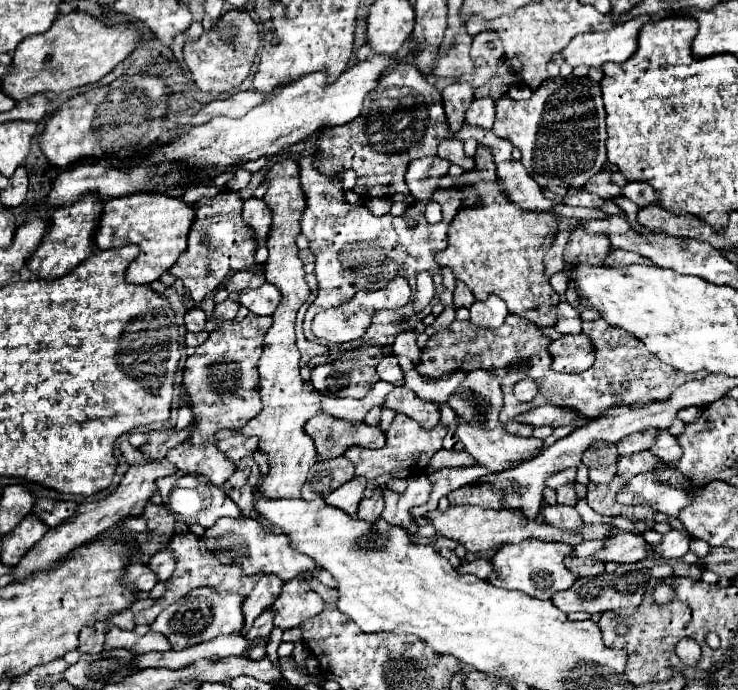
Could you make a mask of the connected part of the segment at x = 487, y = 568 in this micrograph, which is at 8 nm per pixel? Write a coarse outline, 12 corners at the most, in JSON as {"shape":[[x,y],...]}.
{"shape":[[475,559],[457,571],[487,579],[493,565],[487,559]]}

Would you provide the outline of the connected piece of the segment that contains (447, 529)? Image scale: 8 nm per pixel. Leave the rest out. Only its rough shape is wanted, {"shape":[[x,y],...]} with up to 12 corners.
{"shape":[[475,505],[429,513],[437,533],[467,551],[525,539],[579,545],[607,539],[611,523],[561,531],[521,509]]}

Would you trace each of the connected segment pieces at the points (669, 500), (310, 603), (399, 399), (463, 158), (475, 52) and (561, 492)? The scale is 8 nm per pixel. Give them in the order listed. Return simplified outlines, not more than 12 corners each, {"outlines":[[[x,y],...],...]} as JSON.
{"outlines":[[[655,471],[635,475],[617,501],[677,515],[691,489],[663,485]],[[303,579],[281,587],[275,627],[293,629],[323,611]],[[395,387],[383,407],[433,429],[441,419],[437,405],[407,387]],[[445,139],[439,143],[441,159],[473,171],[475,161],[465,155],[463,141]],[[483,31],[473,39],[471,59],[483,57],[489,65],[503,59],[497,33]],[[575,481],[557,487],[557,503],[575,505]]]}

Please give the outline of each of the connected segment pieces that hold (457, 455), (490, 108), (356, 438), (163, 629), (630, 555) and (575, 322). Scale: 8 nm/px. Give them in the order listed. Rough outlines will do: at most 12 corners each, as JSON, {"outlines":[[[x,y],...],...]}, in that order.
{"outlines":[[[441,449],[429,461],[427,473],[443,467],[479,463],[467,451]],[[475,99],[465,123],[491,129],[495,119],[493,99]],[[325,413],[305,423],[319,459],[385,447],[379,427]],[[201,587],[163,609],[151,631],[171,649],[241,633],[241,595]],[[639,533],[609,537],[593,555],[601,563],[635,563],[647,557]],[[567,301],[557,305],[555,329],[563,335],[581,333],[581,317]]]}

